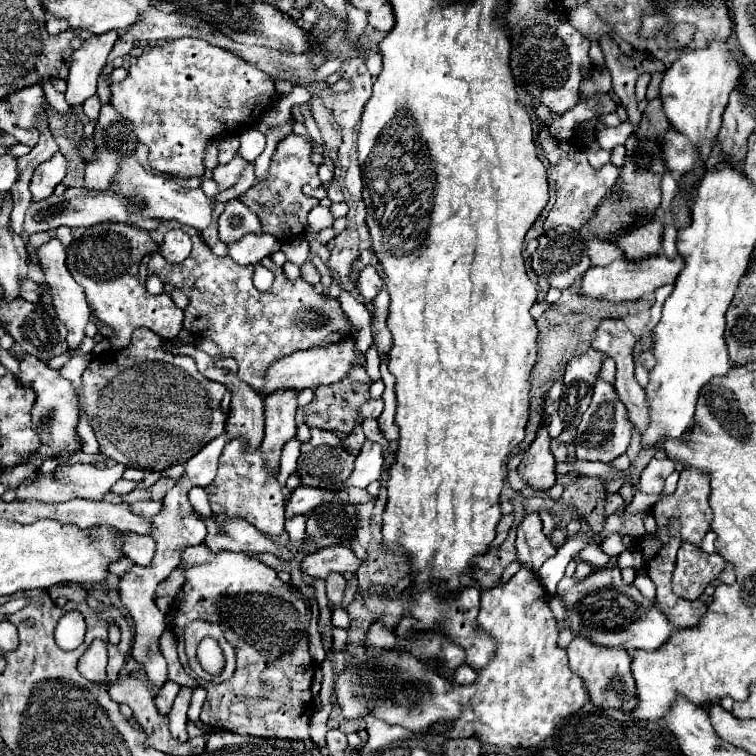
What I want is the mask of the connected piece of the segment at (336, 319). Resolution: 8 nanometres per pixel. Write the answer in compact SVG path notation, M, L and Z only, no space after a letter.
M165 221L159 229L151 231L151 237L161 245L165 233L171 229L183 229L193 241L193 251L179 265L167 263L159 251L153 251L147 265L149 273L157 273L163 283L181 287L187 293L189 307L185 309L183 327L197 337L215 341L221 355L233 357L239 365L239 379L259 391L261 397L265 397L265 373L275 359L287 357L299 349L339 341L353 331L339 301L315 293L315 289L303 279L297 279L295 283L287 281L283 269L277 267L271 257L261 259L259 265L271 269L275 281L267 293L259 293L251 281L255 265L239 267L231 257L213 255L195 229L181 225L179 221Z

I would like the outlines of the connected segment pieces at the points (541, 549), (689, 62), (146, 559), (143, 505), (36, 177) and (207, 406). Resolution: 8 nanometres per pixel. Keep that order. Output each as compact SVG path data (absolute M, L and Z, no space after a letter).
M525 513L523 521L517 525L517 559L523 567L531 571L539 571L539 567L557 553L557 549L549 543L545 533L541 531L539 513Z
M709 41L707 47L683 53L667 71L661 83L661 101L669 123L699 147L703 157L711 153L711 141L721 129L721 115L729 93L739 85L741 61L723 41Z
M125 533L123 541L123 553L137 565L149 565L155 555L155 541L149 535L137 535L137 533Z
M141 501L141 503L131 505L133 513L139 513L139 515L143 515L147 519L155 517L155 513L159 513L159 509L161 509L161 501Z
M55 153L53 159L41 163L31 179L31 193L33 193L33 201L43 201L47 197L53 195L55 187L63 181L65 177L65 169L67 169L67 161L61 153Z
M139 327L127 349L111 349L93 357L83 373L81 407L89 415L91 427L99 441L99 451L105 457L141 471L165 471L173 465L187 463L199 449L203 449L203 445L223 433L225 415L219 409L223 395L225 385L203 377L191 357L167 353L159 341L159 335Z

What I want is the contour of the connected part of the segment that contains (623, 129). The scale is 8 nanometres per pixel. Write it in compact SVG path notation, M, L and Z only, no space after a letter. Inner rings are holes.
M629 119L617 127L597 125L597 143L605 151L613 151L617 145L623 145L631 133L633 133L633 125Z

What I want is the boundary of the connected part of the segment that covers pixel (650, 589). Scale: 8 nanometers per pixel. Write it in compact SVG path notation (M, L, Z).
M637 573L637 577L635 577L633 585L635 585L635 587L637 587L645 597L655 599L655 585L653 585L653 581L651 581L645 573Z

